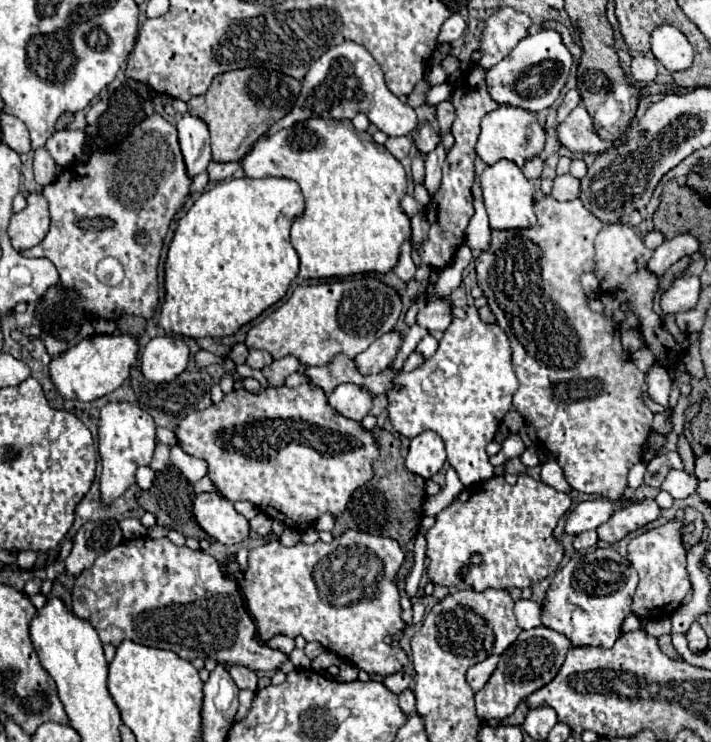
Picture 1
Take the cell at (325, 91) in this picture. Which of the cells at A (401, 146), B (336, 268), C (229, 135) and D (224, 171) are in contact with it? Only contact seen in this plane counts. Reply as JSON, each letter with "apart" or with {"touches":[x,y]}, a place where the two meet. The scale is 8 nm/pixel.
{"A":{"touches":[400,135]},"B":{"touches":[308,119]},"C":{"touches":[289,112]},"D":"apart"}

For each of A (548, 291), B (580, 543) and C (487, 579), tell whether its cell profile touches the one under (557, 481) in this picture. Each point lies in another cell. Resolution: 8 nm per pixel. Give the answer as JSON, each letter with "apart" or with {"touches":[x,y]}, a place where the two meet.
{"A":{"touches":[563,474]},"B":"apart","C":{"touches":[554,487]}}

